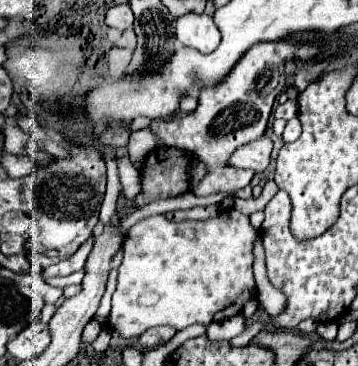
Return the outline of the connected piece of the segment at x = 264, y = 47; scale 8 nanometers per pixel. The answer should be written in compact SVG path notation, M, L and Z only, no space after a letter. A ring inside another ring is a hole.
M258 43L246 51L246 55L238 61L234 71L220 83L220 87L200 91L198 109L194 113L184 115L182 119L162 121L154 119L150 123L150 131L156 139L160 139L166 147L178 147L182 151L192 153L206 165L204 179L192 189L194 195L206 197L212 193L234 193L246 187L254 175L254 171L242 171L228 165L232 151L238 147L260 139L266 133L268 117L272 111L272 103L286 85L282 63L286 57L300 57L308 61L322 53L330 53L326 47L320 45L304 45L304 43Z

